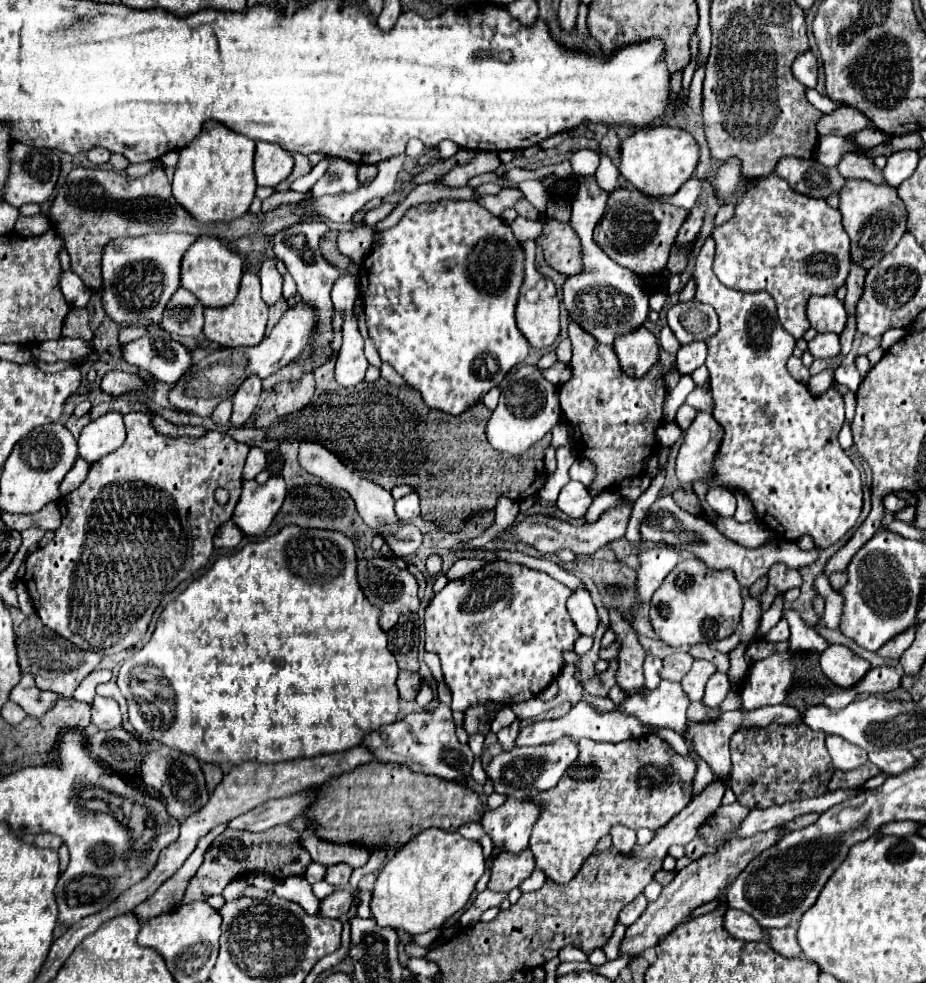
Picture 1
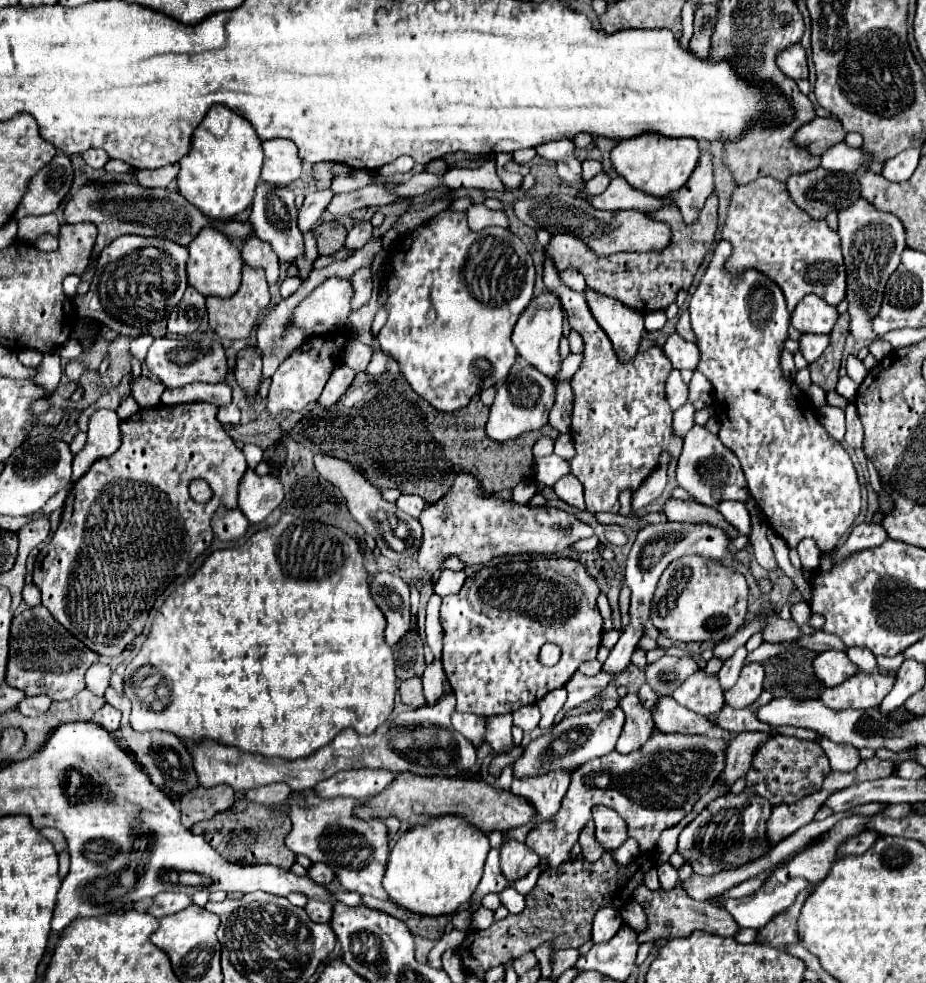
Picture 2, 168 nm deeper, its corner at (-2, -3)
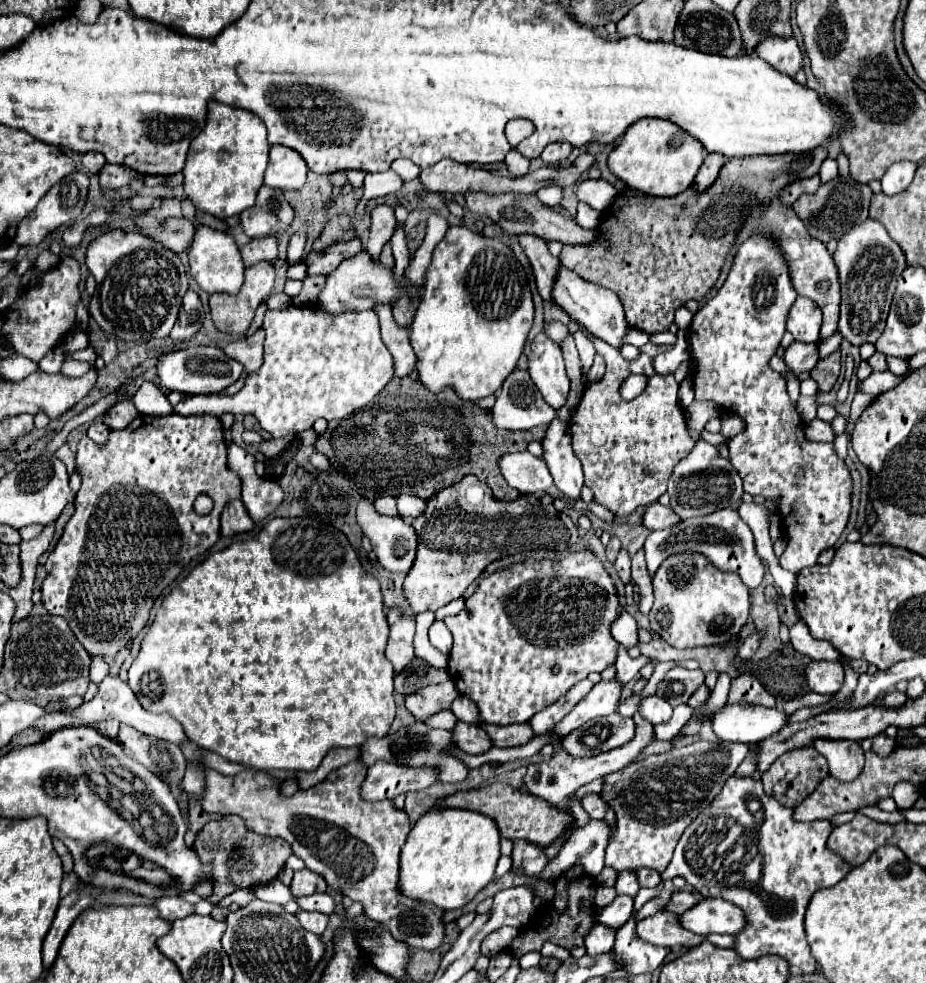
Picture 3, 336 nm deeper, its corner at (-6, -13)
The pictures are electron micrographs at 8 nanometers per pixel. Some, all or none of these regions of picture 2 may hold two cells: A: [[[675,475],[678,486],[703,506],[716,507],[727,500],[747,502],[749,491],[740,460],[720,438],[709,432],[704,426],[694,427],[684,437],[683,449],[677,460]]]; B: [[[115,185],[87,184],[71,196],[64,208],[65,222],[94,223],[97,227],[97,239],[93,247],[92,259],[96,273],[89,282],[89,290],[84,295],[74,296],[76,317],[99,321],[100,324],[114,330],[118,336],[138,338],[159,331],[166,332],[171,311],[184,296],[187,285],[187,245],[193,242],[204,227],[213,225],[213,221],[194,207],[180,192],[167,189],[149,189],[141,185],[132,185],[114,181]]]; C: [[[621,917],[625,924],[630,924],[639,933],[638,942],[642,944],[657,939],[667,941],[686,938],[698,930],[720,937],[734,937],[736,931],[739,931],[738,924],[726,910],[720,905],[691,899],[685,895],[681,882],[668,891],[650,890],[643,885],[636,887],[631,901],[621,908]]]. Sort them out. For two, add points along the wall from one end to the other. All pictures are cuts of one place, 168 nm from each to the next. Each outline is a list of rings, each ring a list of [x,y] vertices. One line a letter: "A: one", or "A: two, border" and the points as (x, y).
A: one
B: two, border (186, 247), (158, 236), (126, 233), (120, 234), (107, 244), (99, 252), (95, 260)
C: two, border (631, 900), (635, 900), (639, 904), (645, 915), (645, 926), (640, 933)

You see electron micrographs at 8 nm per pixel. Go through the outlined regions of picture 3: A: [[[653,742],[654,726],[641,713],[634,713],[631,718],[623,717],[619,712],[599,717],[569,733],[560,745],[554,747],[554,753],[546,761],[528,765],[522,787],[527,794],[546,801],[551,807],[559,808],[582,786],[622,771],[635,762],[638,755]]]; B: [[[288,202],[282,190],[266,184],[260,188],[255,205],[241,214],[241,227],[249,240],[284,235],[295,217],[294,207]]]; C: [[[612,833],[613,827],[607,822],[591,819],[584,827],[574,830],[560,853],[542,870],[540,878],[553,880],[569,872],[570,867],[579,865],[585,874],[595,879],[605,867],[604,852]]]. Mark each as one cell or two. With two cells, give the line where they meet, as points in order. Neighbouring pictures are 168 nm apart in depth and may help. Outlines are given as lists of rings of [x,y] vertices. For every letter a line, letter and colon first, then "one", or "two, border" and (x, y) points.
A: two, border (631, 718), (633, 724), (632, 738), (610, 750), (579, 757), (569, 755), (560, 745)
B: one
C: one

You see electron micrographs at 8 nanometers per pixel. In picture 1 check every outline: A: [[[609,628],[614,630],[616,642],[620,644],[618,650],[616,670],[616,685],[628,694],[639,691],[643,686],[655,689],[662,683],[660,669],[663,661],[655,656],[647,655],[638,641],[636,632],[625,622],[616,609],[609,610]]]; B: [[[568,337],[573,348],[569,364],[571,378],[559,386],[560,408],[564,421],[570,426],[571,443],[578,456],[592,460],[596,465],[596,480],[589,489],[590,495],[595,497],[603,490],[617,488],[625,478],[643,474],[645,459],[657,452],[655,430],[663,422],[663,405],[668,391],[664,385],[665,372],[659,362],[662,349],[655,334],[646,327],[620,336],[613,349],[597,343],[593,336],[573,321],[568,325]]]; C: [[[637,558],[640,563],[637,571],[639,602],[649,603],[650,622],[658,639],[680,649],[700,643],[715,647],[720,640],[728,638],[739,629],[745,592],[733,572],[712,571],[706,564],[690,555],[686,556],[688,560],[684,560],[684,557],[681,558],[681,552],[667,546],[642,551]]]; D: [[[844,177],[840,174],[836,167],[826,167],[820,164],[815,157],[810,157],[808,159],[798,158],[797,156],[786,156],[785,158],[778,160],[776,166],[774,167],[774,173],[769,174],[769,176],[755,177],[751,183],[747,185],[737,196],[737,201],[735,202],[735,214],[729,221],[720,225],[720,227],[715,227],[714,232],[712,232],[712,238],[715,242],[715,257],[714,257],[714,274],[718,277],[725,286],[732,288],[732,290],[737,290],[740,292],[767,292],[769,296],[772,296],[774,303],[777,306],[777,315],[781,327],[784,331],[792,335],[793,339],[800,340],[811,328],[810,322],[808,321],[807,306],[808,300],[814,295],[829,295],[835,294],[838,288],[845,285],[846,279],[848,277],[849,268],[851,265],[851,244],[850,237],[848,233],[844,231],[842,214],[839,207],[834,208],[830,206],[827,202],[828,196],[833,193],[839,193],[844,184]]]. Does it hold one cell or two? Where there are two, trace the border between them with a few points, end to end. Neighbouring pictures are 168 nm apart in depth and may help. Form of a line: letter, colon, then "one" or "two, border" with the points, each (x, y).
A: two, border (647, 655), (642, 664), (645, 685)
B: two, border (613, 348), (619, 365), (633, 378), (639, 378), (659, 362)
C: two, border (680, 557), (653, 592), (648, 600), (649, 602)
D: two, border (773, 173), (800, 193), (826, 199)

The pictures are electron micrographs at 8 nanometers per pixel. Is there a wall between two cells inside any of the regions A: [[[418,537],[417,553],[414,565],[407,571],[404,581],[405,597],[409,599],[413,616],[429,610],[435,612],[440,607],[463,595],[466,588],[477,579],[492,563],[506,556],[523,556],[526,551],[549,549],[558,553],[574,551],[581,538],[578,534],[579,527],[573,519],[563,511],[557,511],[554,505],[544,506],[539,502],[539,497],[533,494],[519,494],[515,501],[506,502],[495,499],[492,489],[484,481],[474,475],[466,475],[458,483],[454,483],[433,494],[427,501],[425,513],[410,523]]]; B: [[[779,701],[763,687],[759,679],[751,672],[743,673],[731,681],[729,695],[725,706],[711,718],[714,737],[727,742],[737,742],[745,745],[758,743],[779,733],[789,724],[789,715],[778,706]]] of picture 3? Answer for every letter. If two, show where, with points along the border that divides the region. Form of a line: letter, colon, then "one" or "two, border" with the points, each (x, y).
A: one
B: two, border (725, 706), (740, 703), (759, 704), (767, 707), (777, 706)

